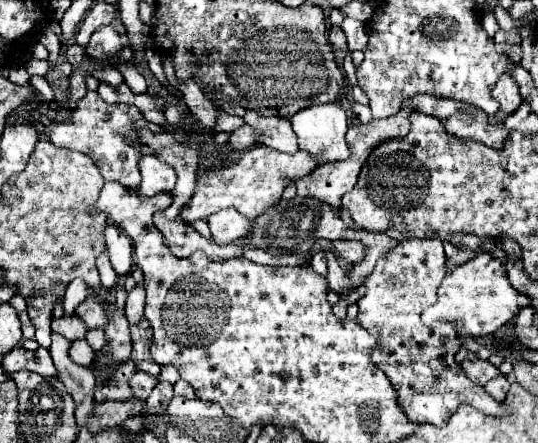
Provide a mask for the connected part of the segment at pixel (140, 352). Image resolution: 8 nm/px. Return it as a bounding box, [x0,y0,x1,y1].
[130,317,160,377]

